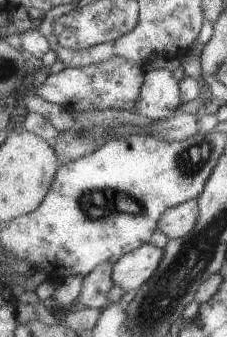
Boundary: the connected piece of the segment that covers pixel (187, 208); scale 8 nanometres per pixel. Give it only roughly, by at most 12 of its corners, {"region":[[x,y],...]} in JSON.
{"region":[[198,200],[169,209],[159,230],[168,239],[194,232]]}

